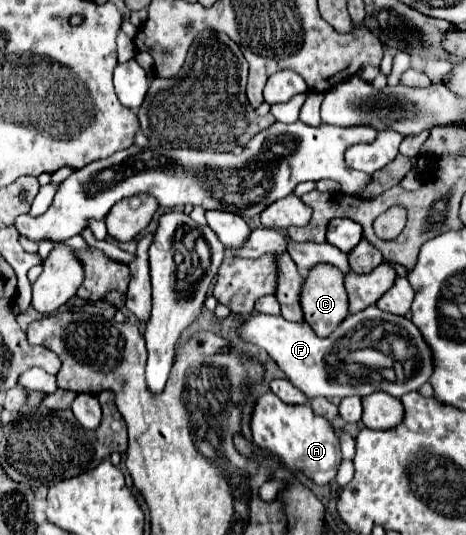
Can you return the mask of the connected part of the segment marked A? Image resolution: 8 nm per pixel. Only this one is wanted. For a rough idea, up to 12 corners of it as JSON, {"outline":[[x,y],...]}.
{"outline":[[255,401],[259,447],[317,485],[335,479],[339,437],[309,405]]}

